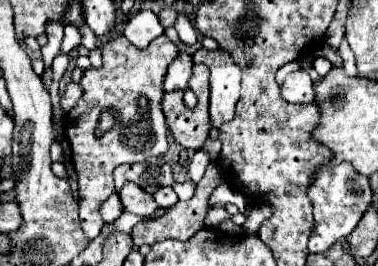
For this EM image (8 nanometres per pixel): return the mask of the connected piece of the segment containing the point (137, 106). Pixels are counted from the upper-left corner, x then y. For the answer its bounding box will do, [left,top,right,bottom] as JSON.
[64,35,178,241]

